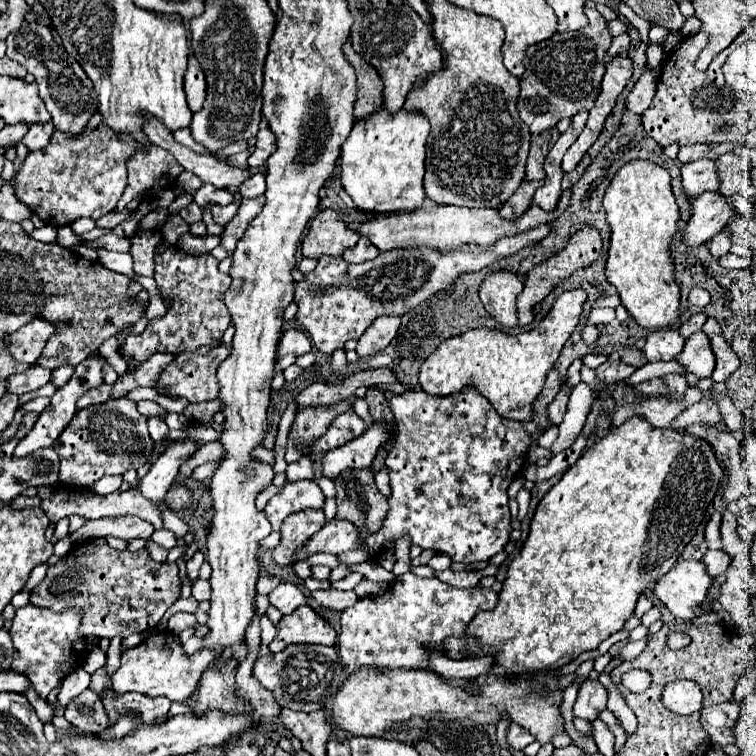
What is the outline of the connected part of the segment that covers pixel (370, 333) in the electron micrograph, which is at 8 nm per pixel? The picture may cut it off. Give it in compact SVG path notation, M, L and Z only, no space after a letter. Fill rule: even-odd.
M377 317L371 327L361 335L357 343L357 355L359 357L371 357L381 353L391 339L397 335L397 329L401 325L399 317Z

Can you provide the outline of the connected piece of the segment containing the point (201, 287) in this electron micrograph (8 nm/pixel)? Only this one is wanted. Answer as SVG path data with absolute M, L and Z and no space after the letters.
M167 247L167 251L155 257L155 275L161 297L173 297L173 305L159 321L151 321L141 335L131 335L119 349L125 361L131 361L135 369L153 353L181 353L195 351L203 345L215 347L221 343L221 335L231 325L231 315L225 307L223 293L231 285L231 277L217 269L219 261L213 255L193 257L179 247Z

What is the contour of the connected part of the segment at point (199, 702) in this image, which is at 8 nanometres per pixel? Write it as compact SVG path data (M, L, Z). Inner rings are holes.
M235 657L227 659L221 669L207 667L203 671L197 691L195 691L195 707L193 715L203 717L207 711L219 709L229 715L247 715L251 713L251 705L235 695L235 671L239 661Z

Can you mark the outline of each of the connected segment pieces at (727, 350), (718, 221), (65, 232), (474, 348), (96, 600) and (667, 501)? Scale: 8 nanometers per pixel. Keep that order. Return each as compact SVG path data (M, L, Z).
M715 335L711 337L711 347L713 347L713 353L717 357L717 365L715 365L715 371L711 375L711 379L715 383L723 383L729 379L729 375L739 367L739 357L737 353L731 349L729 343L725 343L723 335Z
M707 191L693 201L693 217L687 223L683 241L687 245L707 243L715 233L723 231L731 217L735 215L733 207L719 191Z
M61 227L59 231L57 231L57 239L55 239L55 243L57 245L63 245L63 247L69 247L69 249L73 249L73 247L77 247L77 243L81 241L81 237L79 235L75 235L69 227Z
M575 289L575 291L565 291L553 305L553 309L545 315L545 319L529 333L521 333L517 337L507 337L501 331L495 329L473 329L467 331L459 337L447 339L443 341L437 351L425 359L425 363L421 365L421 373L419 373L419 385L425 393L429 395L453 395L463 391L465 387L475 387L483 397L489 399L489 403L495 407L495 411L505 417L505 419L515 419L515 421L527 421L535 417L533 411L533 403L539 397L547 373L553 369L555 361L559 359L559 353L565 345L565 341L571 337L571 333L577 329L579 325L579 317L583 311L583 303L585 303L587 295L583 289Z
M93 539L93 543L89 543L89 545L73 545L73 551L69 551L57 565L53 565L53 567L47 569L45 579L31 591L31 603L33 603L33 605L39 605L39 607L53 609L53 611L57 611L57 613L67 611L67 609L71 609L71 607L77 607L77 609L83 611L83 623L81 623L81 627L79 627L81 635L85 635L85 637L97 635L97 637L109 637L109 639L113 639L113 637L129 637L131 633L143 633L143 631L147 631L147 629L155 629L157 623L161 621L163 613L179 599L179 593L181 593L181 587L179 587L177 563L157 563L157 561L153 561L153 559L149 557L149 551L147 551L147 549L141 549L141 551L135 551L135 553L131 553L131 551L117 551L117 549L111 549L105 539Z
M633 417L633 419L625 421L621 427L611 429L603 439L599 439L593 447L589 447L579 457L579 461L571 469L565 471L561 481L557 485L553 485L547 491L547 495L539 501L533 521L531 521L529 535L523 543L521 551L509 563L507 579L503 581L503 587L499 591L499 603L495 605L493 611L479 611L479 615L475 615L475 619L467 625L465 637L475 637L479 641L481 649L495 647L497 653L491 655L493 667L503 667L503 671L507 675L521 675L523 671L555 671L555 669L563 667L565 663L577 659L581 653L597 649L601 641L605 641L609 635L623 629L625 621L635 611L635 603L637 603L639 595L651 583L661 579L677 563L681 551L693 539L699 523L703 521L705 509L711 505L721 477L723 477L723 469L717 463L717 457L715 457L711 445L705 443L703 439L697 439L687 433L677 433L673 429L651 429L651 425L641 417Z

